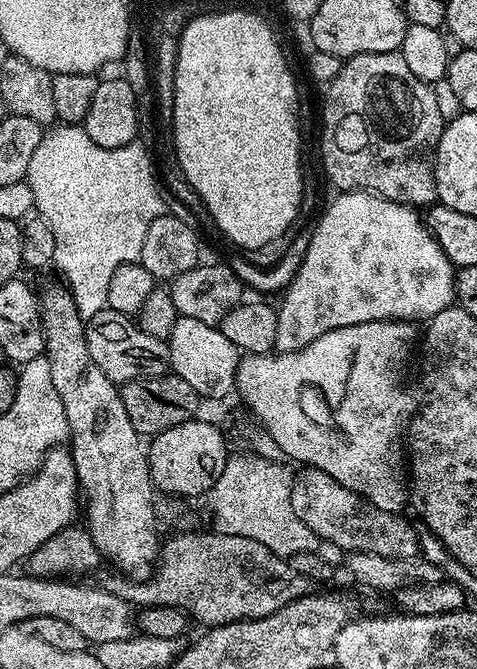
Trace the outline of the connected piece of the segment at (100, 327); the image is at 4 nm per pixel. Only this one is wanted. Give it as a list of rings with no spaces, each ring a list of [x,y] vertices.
[[[110,307],[103,308],[87,317],[84,325],[86,346],[90,346],[90,358],[98,362],[98,370],[111,380],[127,382],[163,376],[169,371],[168,345],[163,340],[146,334],[133,317],[116,312]]]

